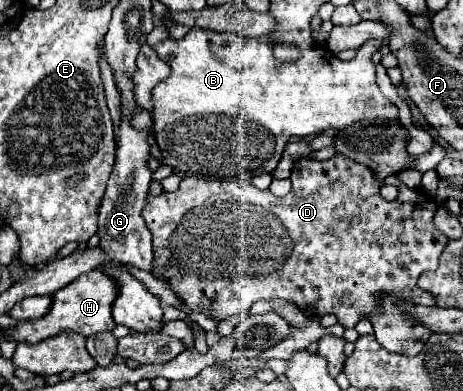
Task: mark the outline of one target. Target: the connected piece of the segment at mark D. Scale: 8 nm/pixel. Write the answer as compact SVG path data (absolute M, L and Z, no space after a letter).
M335 154L329 160L309 160L309 158L301 158L299 162L295 162L293 170L291 170L291 182L293 188L287 196L277 198L275 194L271 194L269 190L259 190L255 188L249 180L243 182L243 178L239 180L205 180L199 176L185 176L179 184L179 190L175 192L163 192L159 196L149 196L147 198L147 206L143 208L143 218L147 228L151 230L153 236L153 270L151 274L159 274L159 280L163 280L171 290L175 290L175 294L179 296L179 300L193 312L207 312L213 316L213 320L225 320L229 316L235 314L243 314L249 312L251 304L259 302L259 300L273 300L273 298L283 298L287 302L297 304L301 310L307 310L311 316L323 316L323 314L335 314L337 320L345 326L345 328L353 328L359 320L369 320L375 328L375 338L377 342L387 348L389 352L397 352L397 354L405 354L405 356L415 356L421 352L423 344L427 342L427 338L431 336L431 330L427 326L423 326L421 322L409 318L407 314L403 314L395 302L397 300L405 300L411 304L421 304L421 306L435 306L433 294L417 288L413 292L407 292L407 288L417 286L417 280L423 272L427 270L435 270L441 252L447 246L447 236L439 234L439 230L435 230L435 226L431 226L431 218L437 210L437 204L431 200L429 194L425 192L417 192L411 190L407 186L403 186L403 182L399 180L399 176L387 176L385 184L395 184L399 188L399 194L395 200L385 200L379 192L379 182L375 182L371 170L367 170L367 166L353 162L351 158L343 156L343 154Z

